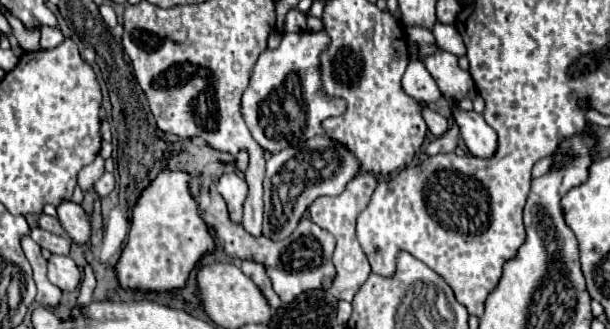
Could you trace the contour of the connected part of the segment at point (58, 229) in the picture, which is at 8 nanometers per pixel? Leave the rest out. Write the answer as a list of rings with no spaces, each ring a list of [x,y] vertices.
[[[45,213],[39,217],[39,227],[45,229],[45,231],[51,231],[51,233],[55,233],[55,235],[65,235],[61,223],[59,223],[55,217],[49,217],[49,215],[45,215]]]

